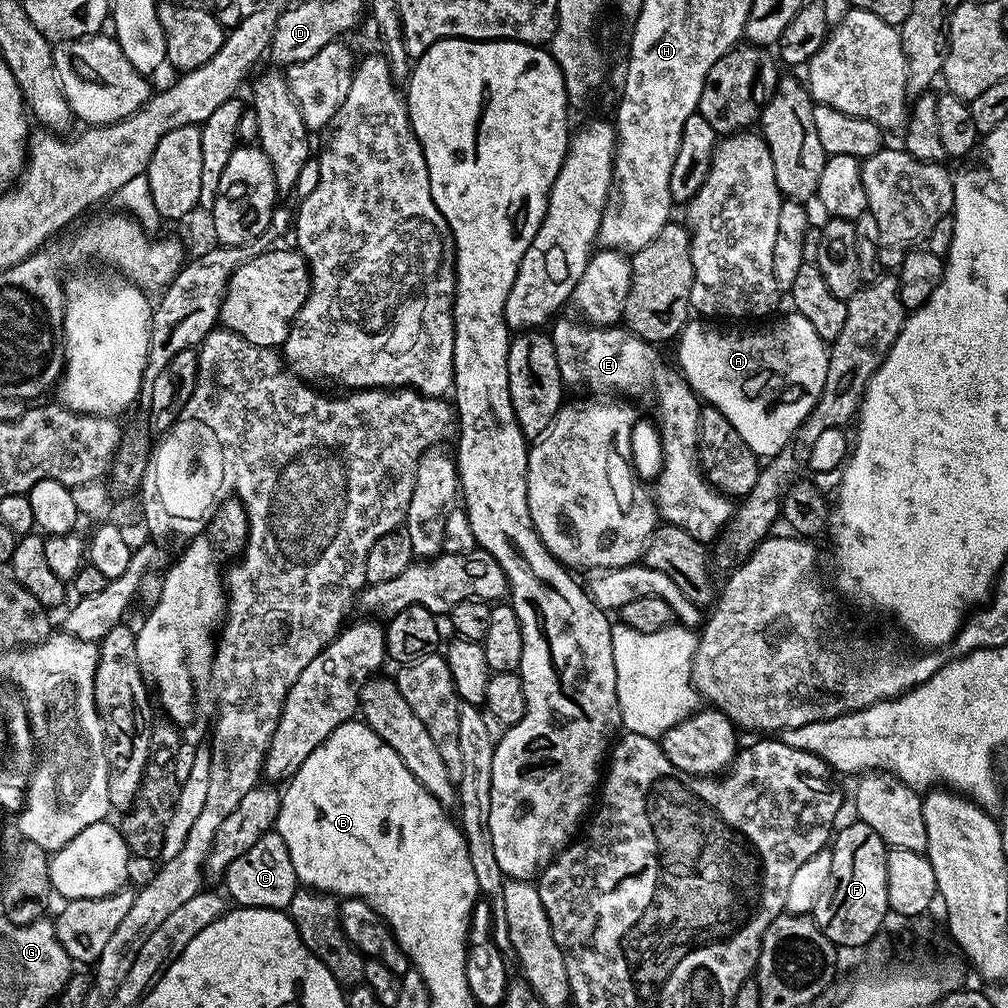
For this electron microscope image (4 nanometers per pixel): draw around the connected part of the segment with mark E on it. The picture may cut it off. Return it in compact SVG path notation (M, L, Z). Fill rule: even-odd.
M579 319L559 320L551 325L550 335L556 345L558 370L564 381L585 380L589 390L596 392L592 394L625 392L628 396L640 396L652 388L660 407L660 448L664 451L660 485L654 488L659 519L686 530L695 540L715 541L733 519L734 504L712 486L700 466L700 397L683 375L656 353L655 343L635 336L627 327L593 326Z

